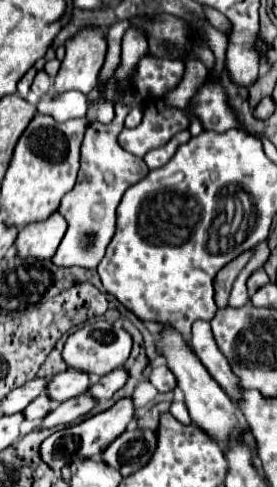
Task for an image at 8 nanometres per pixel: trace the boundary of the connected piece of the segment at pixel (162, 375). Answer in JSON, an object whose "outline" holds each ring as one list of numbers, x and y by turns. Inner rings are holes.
{"outline":[[165,365,153,369,151,375,149,375,149,381,157,387,159,393,167,393,167,391,173,391,173,389,177,387,177,379,175,379,175,375,173,375,171,369,165,367]]}

